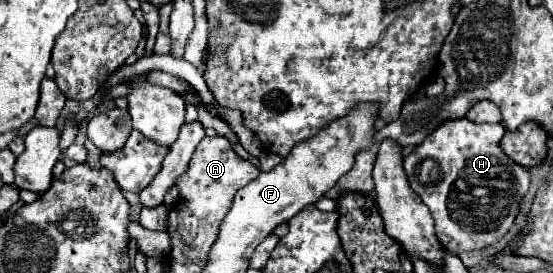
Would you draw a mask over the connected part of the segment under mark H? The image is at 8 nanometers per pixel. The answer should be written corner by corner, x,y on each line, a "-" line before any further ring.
451,118
443,120
435,128
435,132
427,134
425,140
417,148
413,148
411,154
405,156
403,168
407,172
409,184
429,208
435,220
435,232
439,242
453,254
481,250
497,242
511,228
519,212
519,202
529,190
527,170
509,160
499,148
499,140
503,138
503,134
505,128
501,124
475,124
467,118

